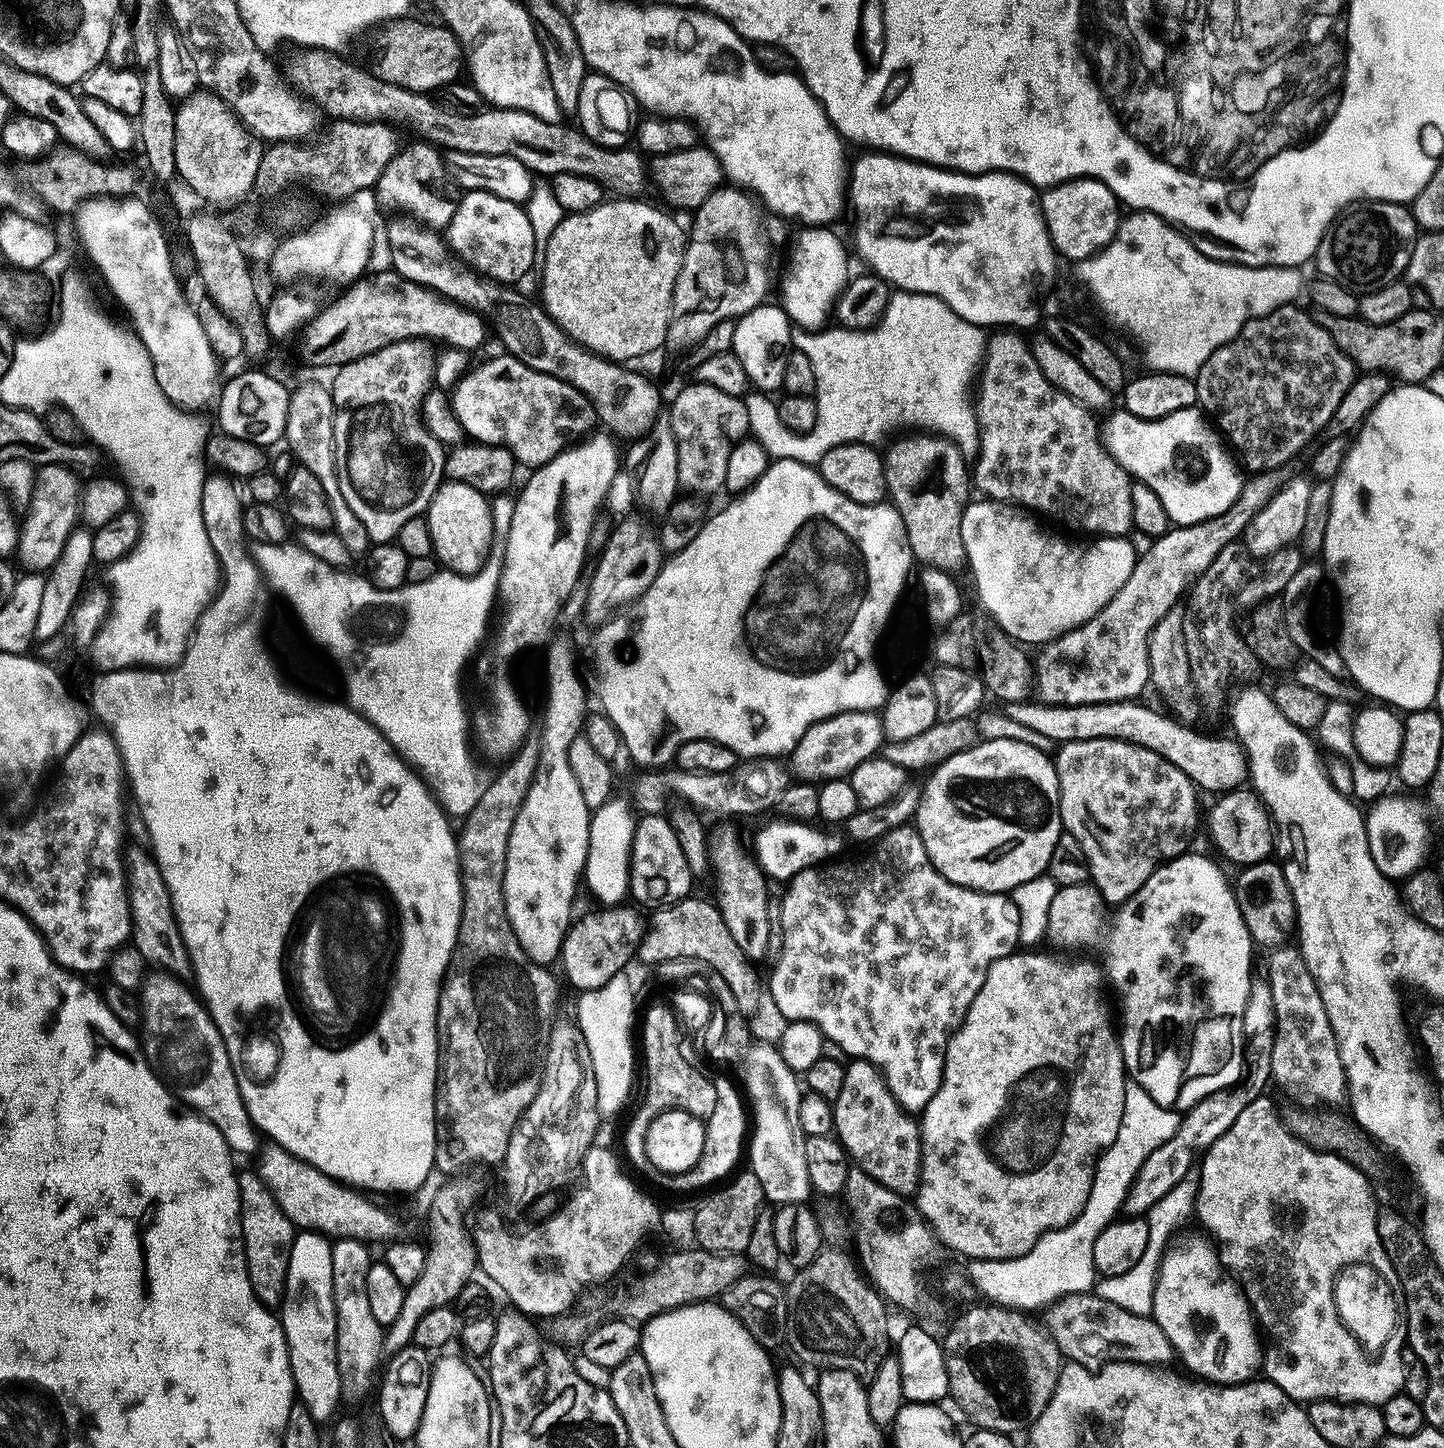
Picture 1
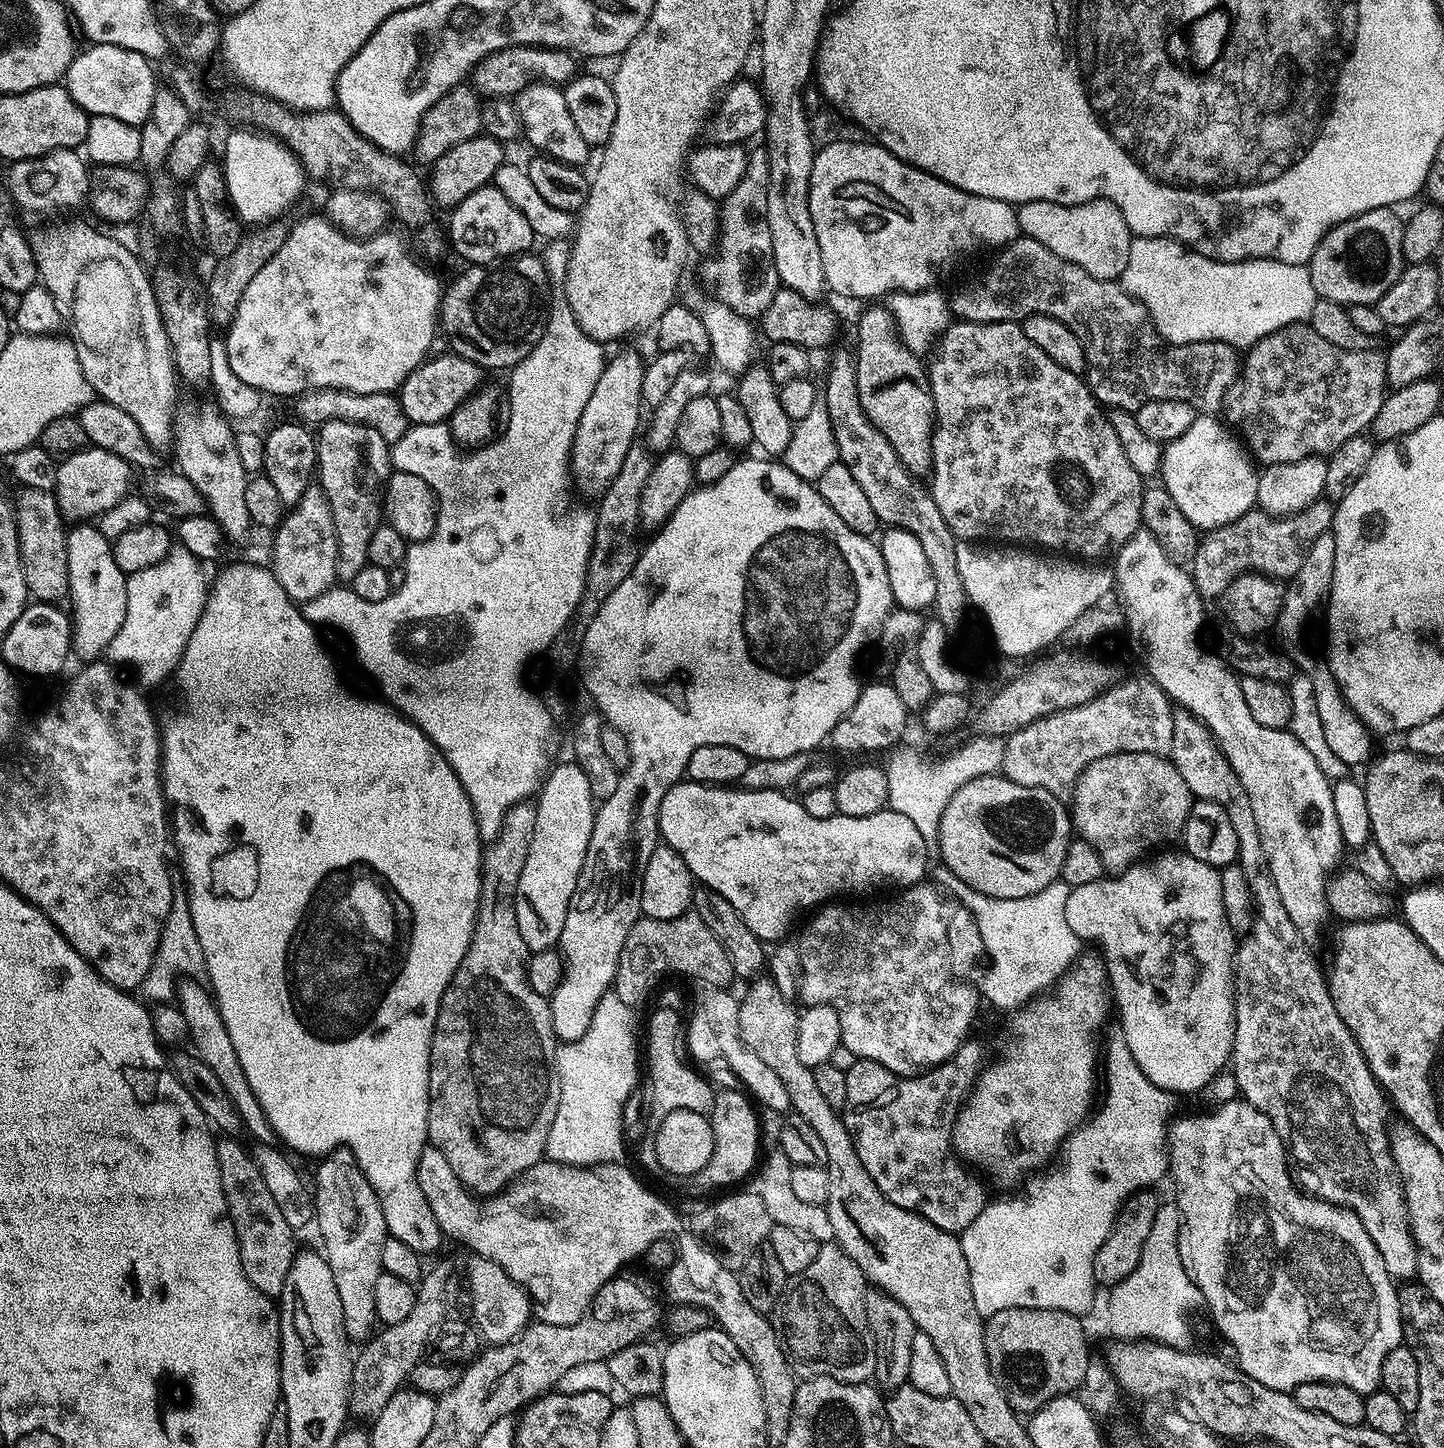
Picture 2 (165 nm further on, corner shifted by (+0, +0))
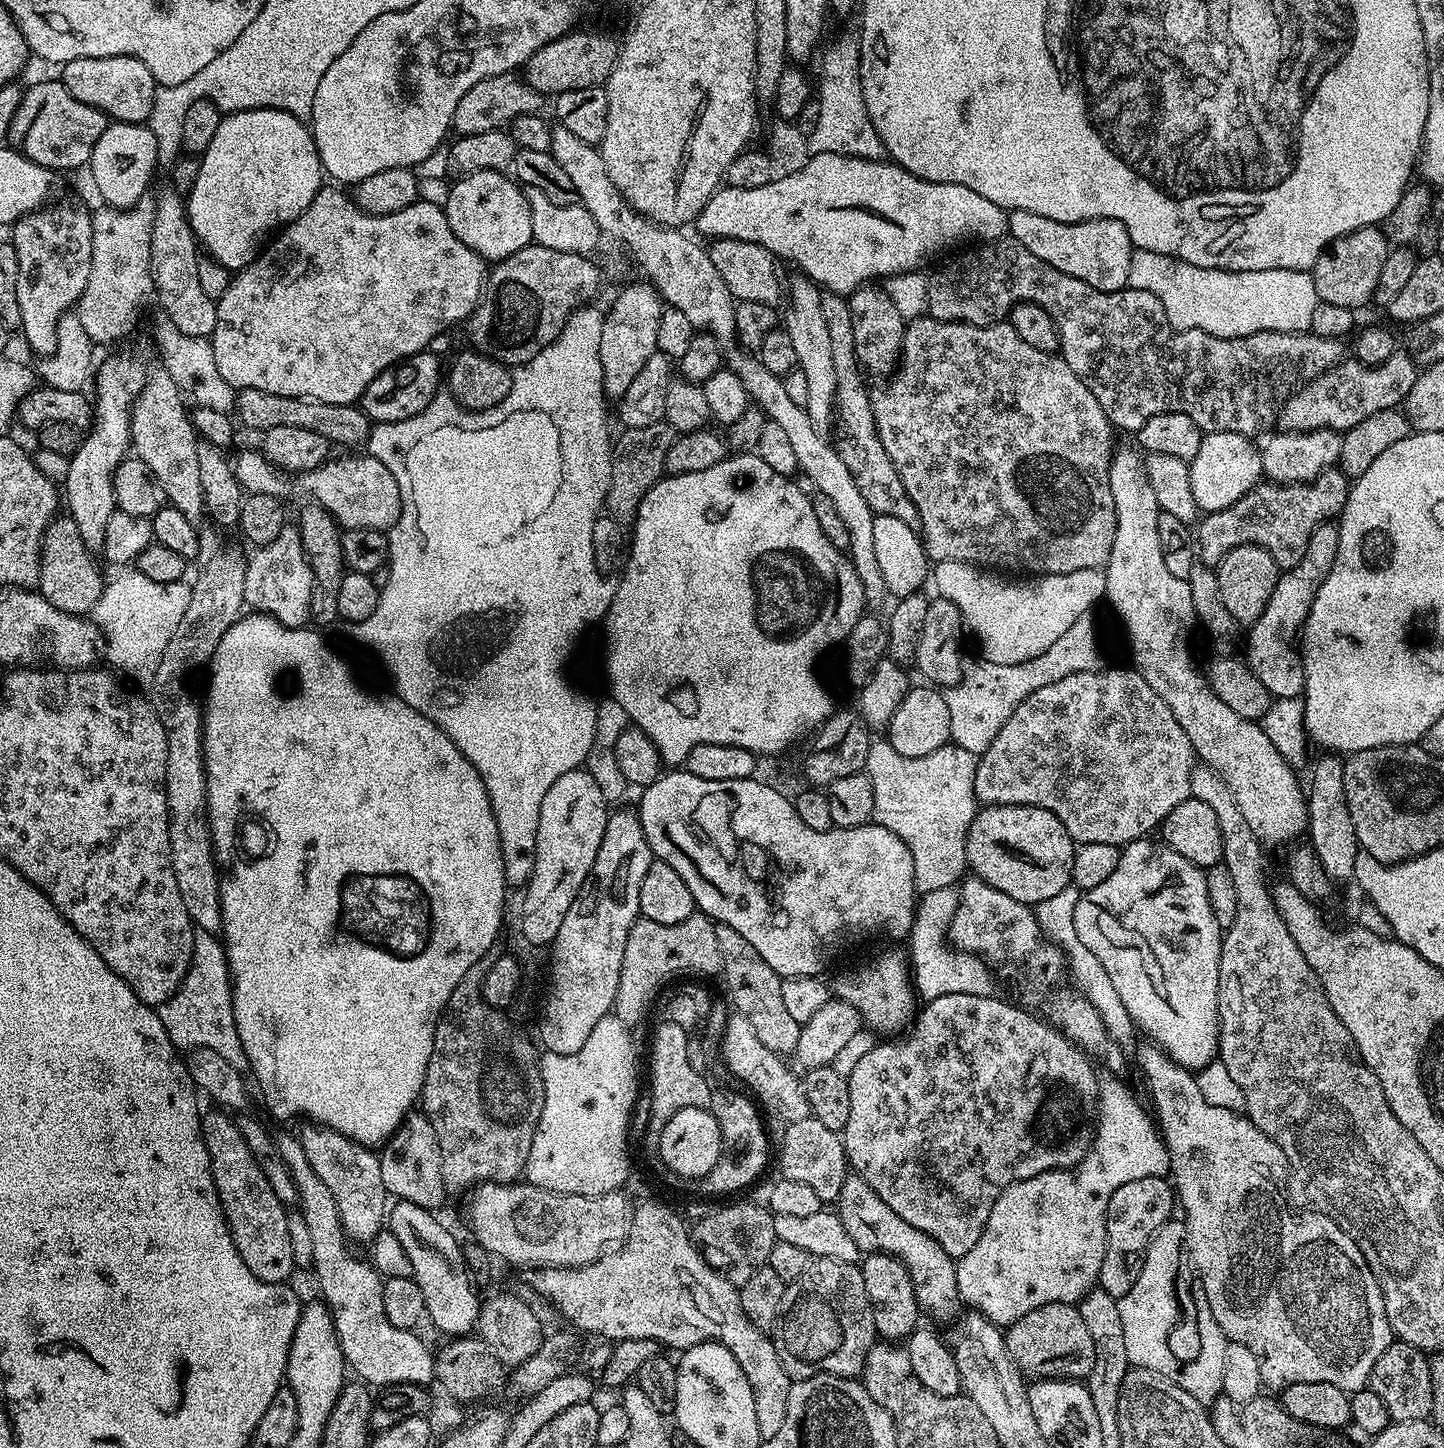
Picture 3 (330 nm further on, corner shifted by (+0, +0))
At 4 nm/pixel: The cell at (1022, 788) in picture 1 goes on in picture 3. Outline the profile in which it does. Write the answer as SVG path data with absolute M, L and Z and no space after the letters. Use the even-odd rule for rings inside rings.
M990 804L977 811L969 826L965 858L971 875L1018 902L1035 906L1072 884L1076 849L1066 826L1050 810L1029 804Z

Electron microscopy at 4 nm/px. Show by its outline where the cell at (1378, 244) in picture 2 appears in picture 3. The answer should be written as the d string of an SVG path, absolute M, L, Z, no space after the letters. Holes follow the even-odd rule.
M1376 226L1359 228L1340 236L1324 249L1310 269L1317 301L1353 310L1359 310L1364 303L1367 305L1374 294L1374 286L1378 286L1378 273L1382 271L1382 262L1386 262L1389 251L1387 238Z

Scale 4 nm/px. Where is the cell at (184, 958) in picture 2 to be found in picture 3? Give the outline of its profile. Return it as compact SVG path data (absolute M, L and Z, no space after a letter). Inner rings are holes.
M197 931L186 978L180 984L180 989L165 1004L159 1005L158 1011L162 1026L166 1026L166 1034L177 1049L206 1047L234 1067L241 1070L248 1068L248 1059L235 1022L228 956L224 953L223 943L213 933Z

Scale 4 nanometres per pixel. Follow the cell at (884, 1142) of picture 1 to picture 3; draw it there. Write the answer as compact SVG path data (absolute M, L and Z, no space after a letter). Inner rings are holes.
M942 994L938 998L927 1001L915 1013L914 1019L907 1029L903 1038L892 1038L889 1044L877 1043L868 1054L863 1055L855 1064L854 1072L848 1076L848 1085L850 1086L850 1122L846 1122L842 1139L844 1142L844 1153L848 1156L848 1163L851 1171L855 1175L860 1176L874 1190L874 1194L878 1194L878 1198L890 1206L890 1210L894 1210L894 1214L898 1214L898 1218L902 1218L914 1226L918 1230L922 1230L930 1238L934 1238L934 1242L938 1242L938 1246L942 1246L942 1250L946 1250L946 1254L950 1254L953 1258L959 1258L970 1254L970 1250L974 1250L974 1242L978 1242L978 1238L982 1238L986 1222L990 1218L990 1210L994 1210L994 1202L998 1202L998 1198L1002 1194L1002 1190L1006 1190L1006 1186L1010 1186L1014 1182L1022 1182L1026 1178L1034 1178L1043 1172L1054 1172L1057 1170L1072 1170L1076 1165L1082 1162L1082 1158L1092 1149L1092 1138L1096 1135L1096 1118L1098 1115L1098 1101L1100 1099L1100 1080L1096 1072L1092 1069L1093 1061L1081 1049L1077 1048L1063 1032L1055 1027L1043 1024L1036 1016L1031 1016L1025 1007L1019 1006L1015 1008L1012 1004L1007 1004L1004 1000L999 1000L996 994L979 996L978 994Z

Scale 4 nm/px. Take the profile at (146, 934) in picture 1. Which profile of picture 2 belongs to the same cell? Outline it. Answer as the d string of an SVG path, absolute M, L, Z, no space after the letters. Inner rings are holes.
M184 978L176 985L174 993L175 999L178 1001L179 1008L185 1016L186 1026L188 1027L187 1039L192 1042L191 1051L202 1062L206 1062L206 1066L210 1066L210 1070L214 1070L214 1075L218 1077L218 1082L222 1082L222 1090L226 1090L226 1094L230 1098L230 1102L236 1108L236 1113L240 1116L241 1125L255 1137L254 1140L261 1144L271 1145L277 1139L272 1123L266 1118L266 1114L262 1110L262 1106L258 1106L258 1098L254 1098L254 1090L250 1090L250 1082L246 1082L246 1074L242 1070L242 1062L238 1062L238 1053L234 1051L234 1042L230 1042L230 1033L226 1031L226 1022L222 1022L222 1014L216 1008L216 1001L209 989L203 983L199 984L199 979Z

